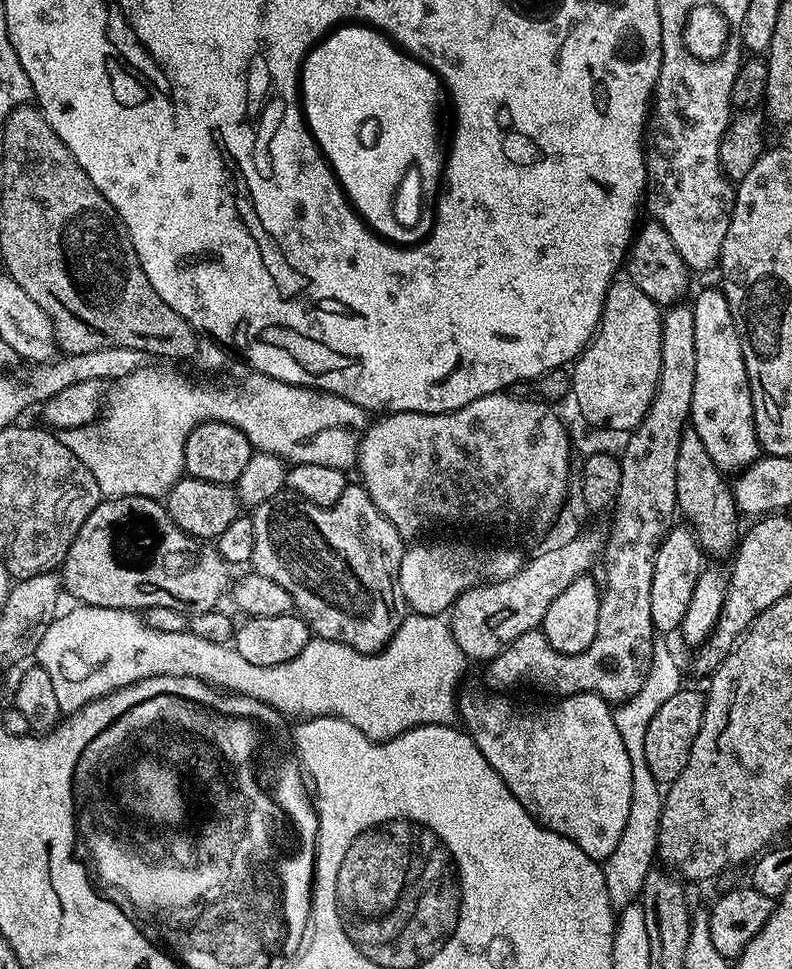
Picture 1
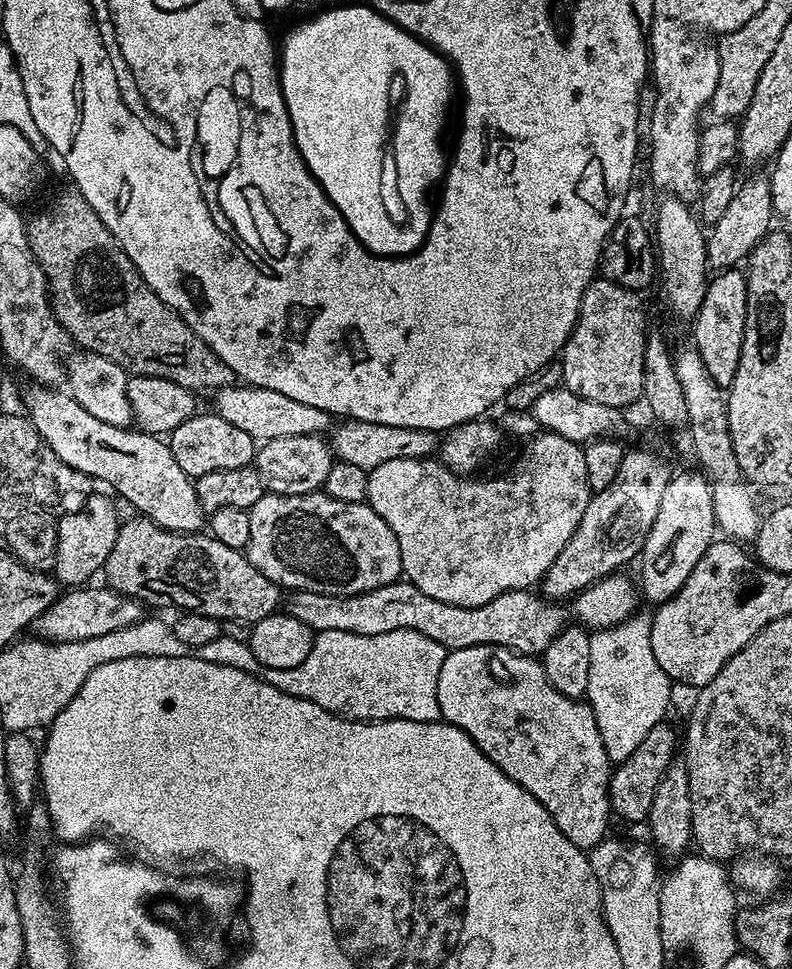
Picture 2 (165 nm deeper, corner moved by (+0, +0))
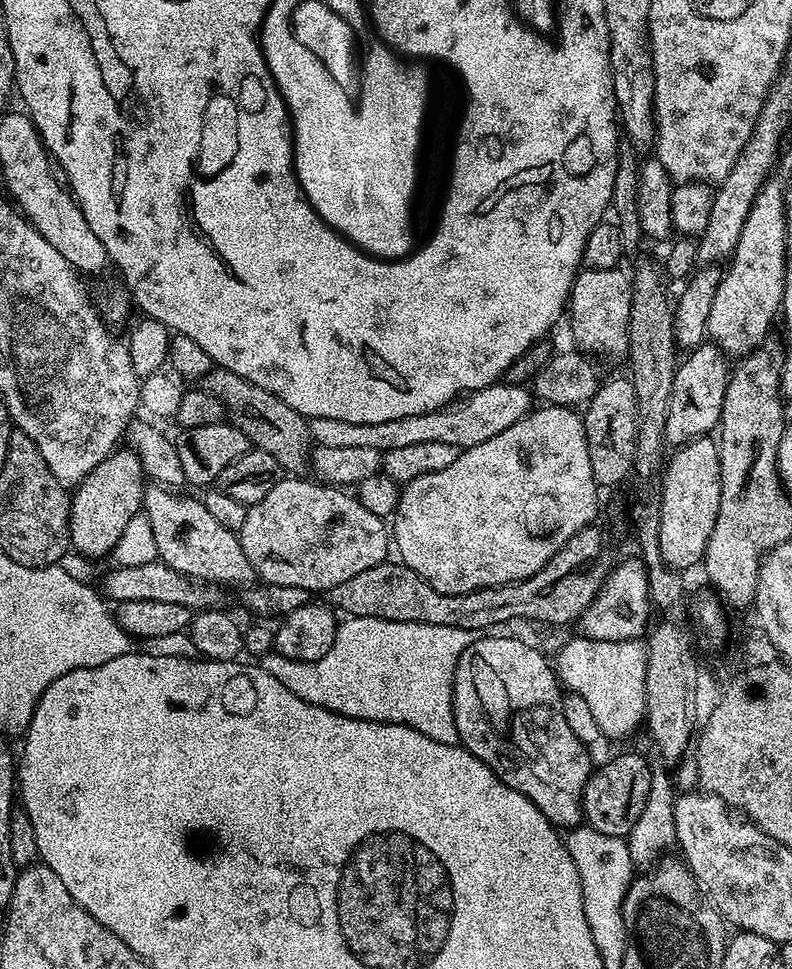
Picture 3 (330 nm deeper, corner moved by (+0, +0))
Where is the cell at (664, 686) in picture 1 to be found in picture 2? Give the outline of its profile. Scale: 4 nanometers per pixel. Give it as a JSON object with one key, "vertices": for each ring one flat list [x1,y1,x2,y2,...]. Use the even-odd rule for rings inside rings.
{"vertices":[[637,611,621,624,613,628,601,628,590,635,590,682,586,703,592,707,594,722,598,722,598,734,602,734,602,746,606,746,606,754,613,765,619,766,638,750,638,745,665,719,668,703,672,700,673,681,658,666,658,658,654,658,652,649,652,616]]}

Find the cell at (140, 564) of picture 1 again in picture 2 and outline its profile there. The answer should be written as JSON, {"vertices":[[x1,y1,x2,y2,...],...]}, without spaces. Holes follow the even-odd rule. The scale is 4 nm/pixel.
{"vertices":[[139,514,133,520,124,520,118,530,118,538,114,538,114,550,110,550,110,558,106,565,108,572,107,587,121,592,152,608,180,608,184,612,197,612,213,616,218,621,241,620,247,624,257,624,262,618,272,615,282,604,282,589,274,583,262,570,249,562,241,549,225,546,211,534,198,532,171,532,158,526,150,518]]}

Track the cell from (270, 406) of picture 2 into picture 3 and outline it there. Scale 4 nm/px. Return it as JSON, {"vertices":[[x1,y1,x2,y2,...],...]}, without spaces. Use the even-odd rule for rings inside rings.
{"vertices":[[497,382,476,392,469,392,444,408,426,414,410,414,410,418,394,418,394,422,342,422,339,418,311,418,308,429,319,447,331,446,333,450,378,450,383,454,402,446,414,446,417,442,450,442,463,450,494,438,494,434,502,434,502,430,514,426,514,422,521,420,533,407,533,393,525,385]]}

